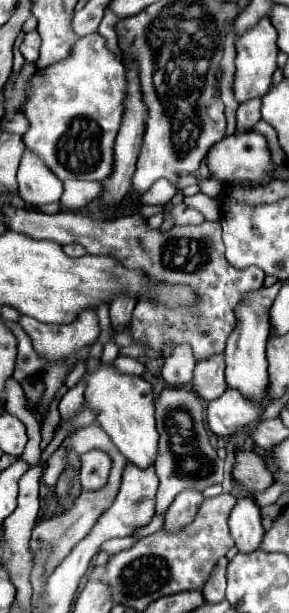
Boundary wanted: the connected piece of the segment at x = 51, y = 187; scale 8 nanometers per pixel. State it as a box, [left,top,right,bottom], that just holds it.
[18,151,62,207]

